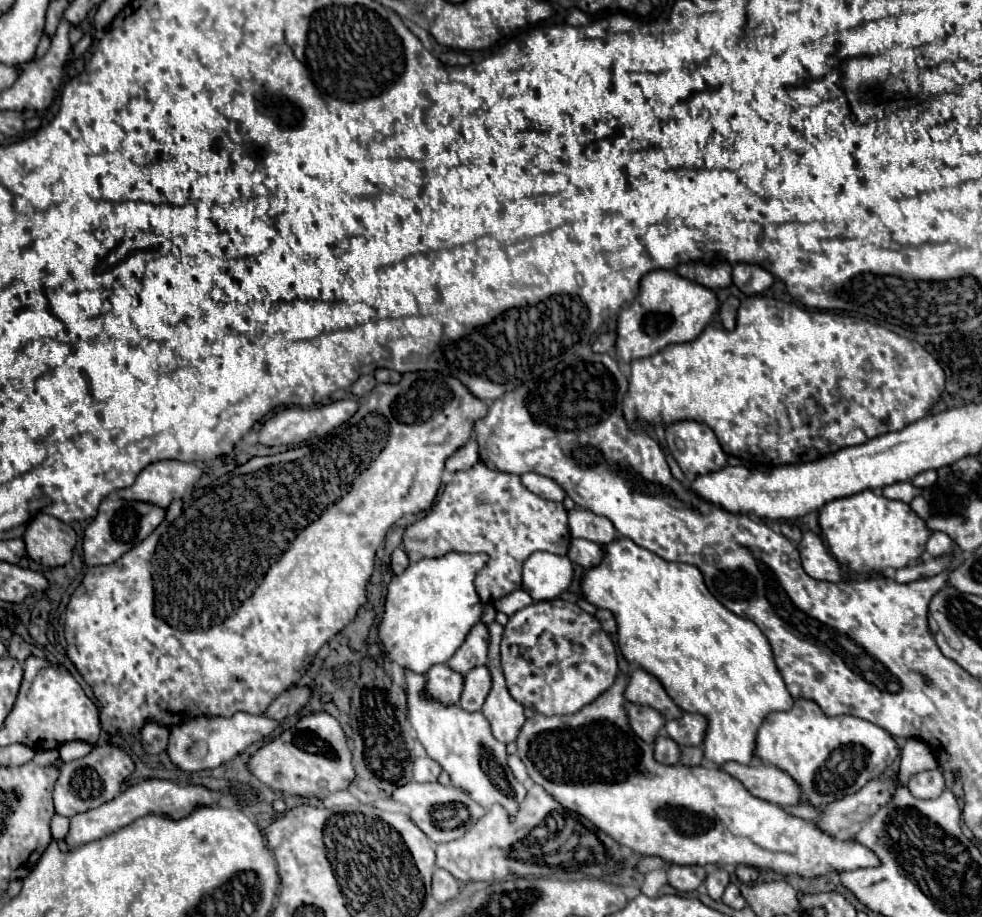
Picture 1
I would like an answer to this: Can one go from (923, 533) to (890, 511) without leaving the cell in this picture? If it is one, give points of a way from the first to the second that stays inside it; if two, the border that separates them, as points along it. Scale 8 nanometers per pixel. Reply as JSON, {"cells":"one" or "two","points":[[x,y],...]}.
{"cells":"one","points":[[899,534]]}

